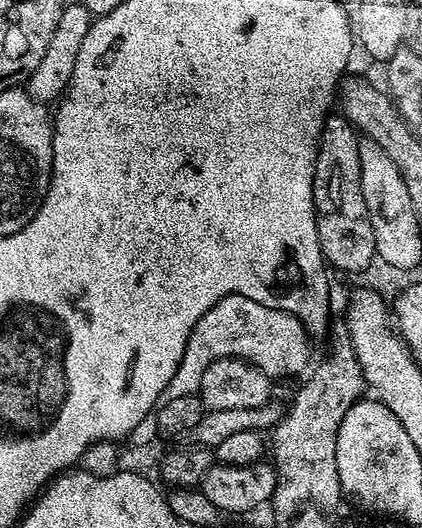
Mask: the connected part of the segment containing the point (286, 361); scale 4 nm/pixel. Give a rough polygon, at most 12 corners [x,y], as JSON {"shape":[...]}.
{"shape":[[222,298],[188,335],[167,398],[199,393],[212,360],[270,378],[309,367],[289,312]]}

